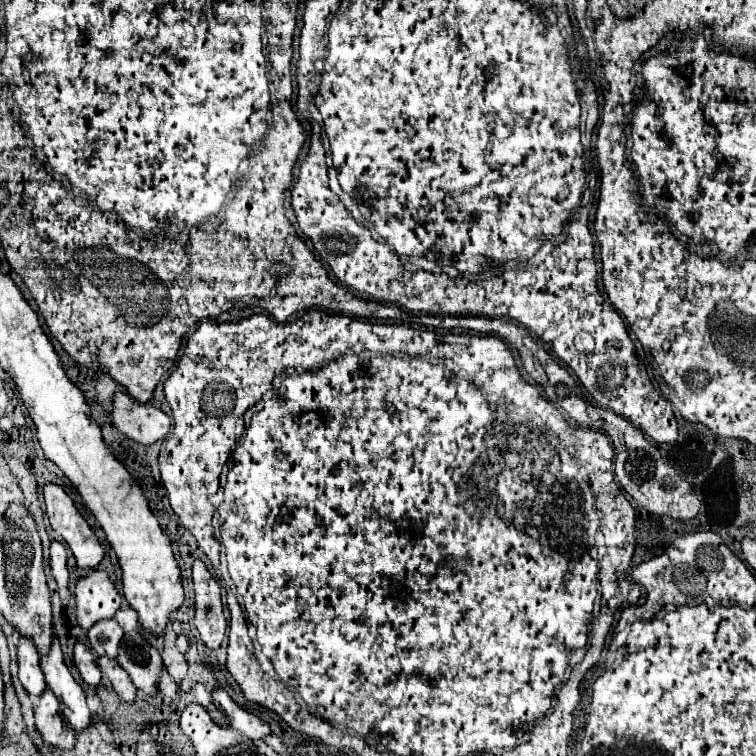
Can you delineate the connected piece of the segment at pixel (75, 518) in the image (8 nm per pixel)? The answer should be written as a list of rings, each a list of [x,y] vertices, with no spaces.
[[[56,483],[44,485],[44,499],[52,529],[64,537],[76,557],[78,567],[94,569],[102,561],[104,549],[86,519],[78,513],[74,501]]]

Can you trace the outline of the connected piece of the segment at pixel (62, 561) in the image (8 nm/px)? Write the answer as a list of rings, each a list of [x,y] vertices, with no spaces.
[[[52,541],[50,545],[50,567],[52,575],[56,577],[58,585],[62,589],[68,589],[68,565],[66,565],[66,547],[58,541]]]

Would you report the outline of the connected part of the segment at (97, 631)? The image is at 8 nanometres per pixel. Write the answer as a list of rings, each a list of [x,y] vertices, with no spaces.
[[[108,619],[108,621],[96,623],[86,633],[86,637],[88,637],[88,643],[90,643],[92,651],[98,657],[108,655],[110,659],[116,659],[118,657],[118,651],[120,651],[122,637],[124,637],[124,629],[114,619]]]

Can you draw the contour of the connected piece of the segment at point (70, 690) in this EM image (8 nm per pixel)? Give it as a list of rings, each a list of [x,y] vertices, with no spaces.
[[[56,631],[52,635],[50,651],[40,657],[40,667],[42,667],[44,675],[46,675],[48,687],[52,687],[54,695],[58,695],[58,699],[62,703],[64,717],[72,723],[72,727],[78,725],[76,733],[80,733],[82,729],[86,729],[88,719],[92,715],[90,709],[88,709],[88,705],[86,705],[86,693],[74,681],[70,669],[64,663],[64,655],[62,655]]]

